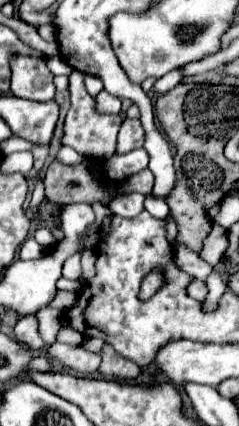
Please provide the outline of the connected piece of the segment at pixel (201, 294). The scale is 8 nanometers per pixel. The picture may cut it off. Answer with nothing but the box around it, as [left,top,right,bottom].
[188,281,208,301]

